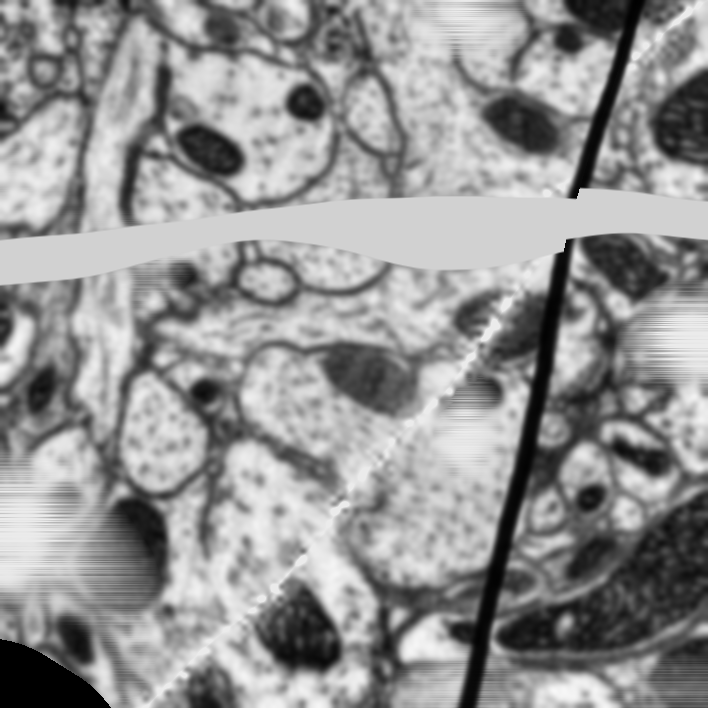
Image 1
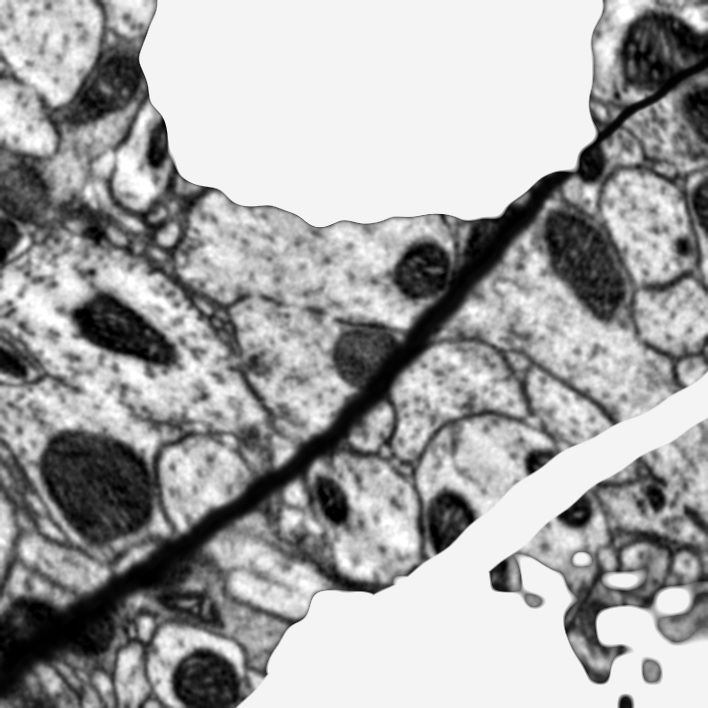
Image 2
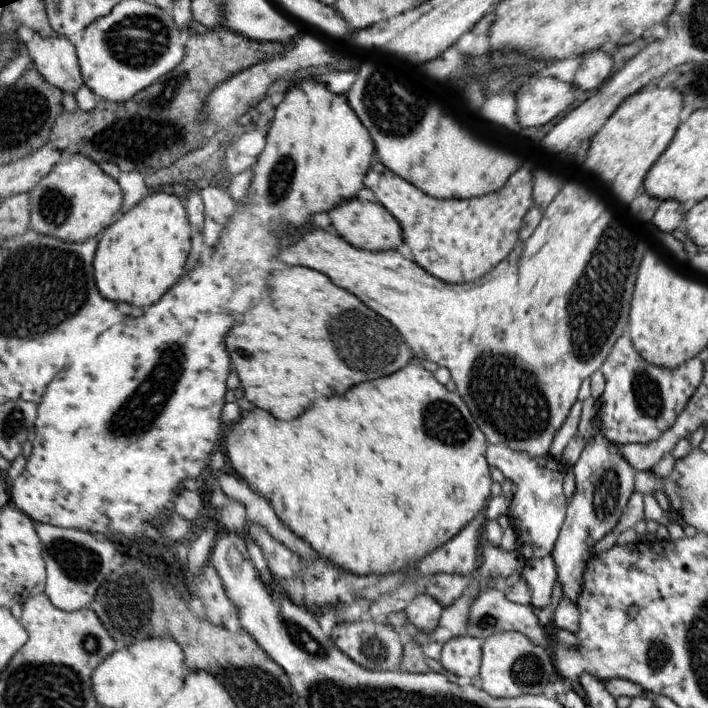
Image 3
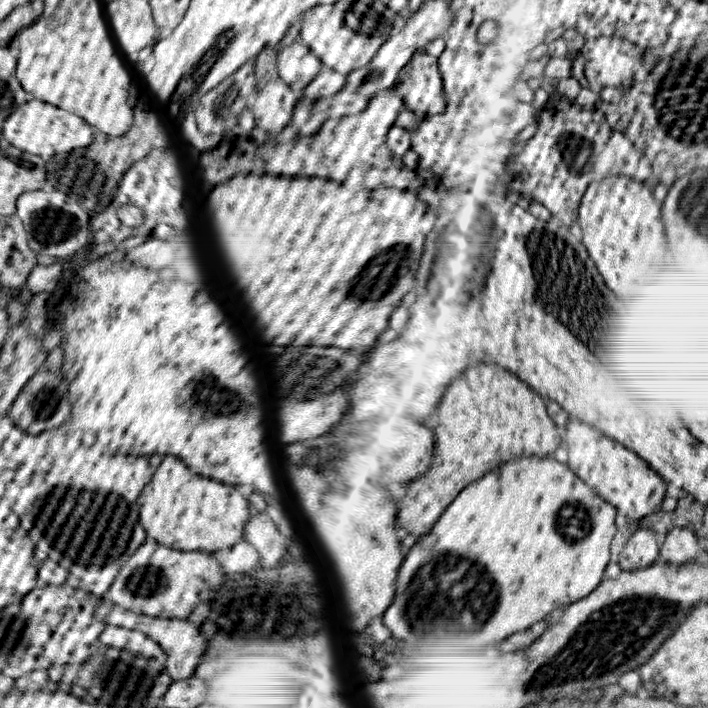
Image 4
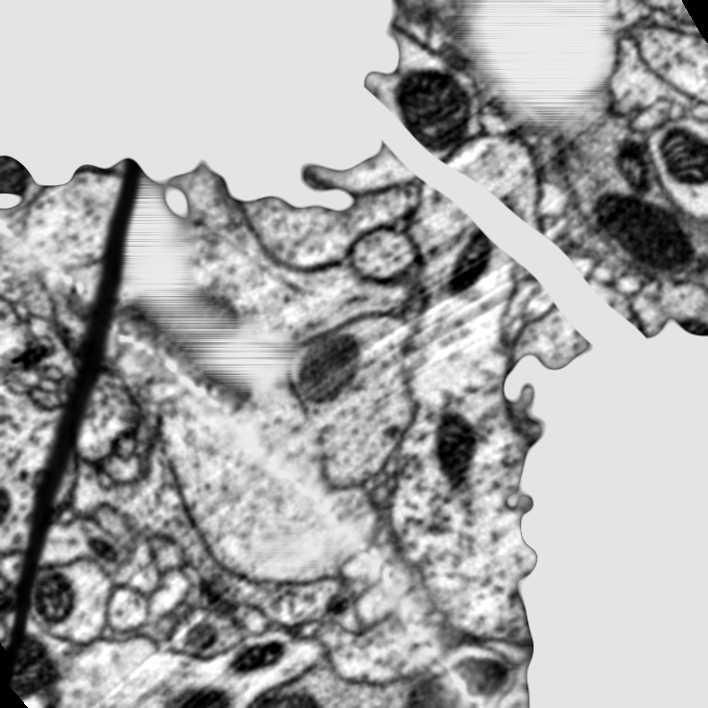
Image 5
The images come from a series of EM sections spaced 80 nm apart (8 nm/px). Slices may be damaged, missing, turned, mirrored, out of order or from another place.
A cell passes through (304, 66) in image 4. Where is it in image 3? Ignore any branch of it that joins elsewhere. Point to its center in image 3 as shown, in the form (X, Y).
(463, 654)

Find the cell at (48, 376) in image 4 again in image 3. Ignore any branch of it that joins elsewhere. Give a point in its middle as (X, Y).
(8, 428)

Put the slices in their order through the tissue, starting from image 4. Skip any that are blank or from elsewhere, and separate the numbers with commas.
4, 5, 3, 2, 1

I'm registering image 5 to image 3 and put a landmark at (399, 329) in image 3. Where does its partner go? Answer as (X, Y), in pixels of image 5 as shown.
(310, 337)

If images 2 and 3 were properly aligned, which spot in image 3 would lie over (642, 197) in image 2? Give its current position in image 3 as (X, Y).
(679, 327)

